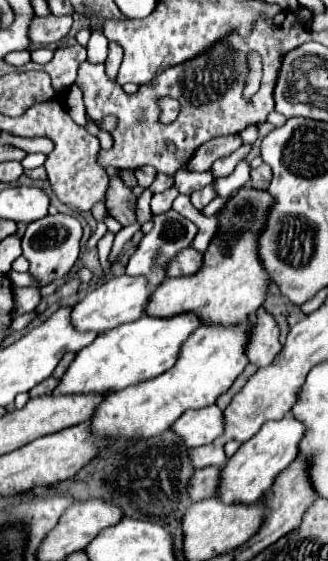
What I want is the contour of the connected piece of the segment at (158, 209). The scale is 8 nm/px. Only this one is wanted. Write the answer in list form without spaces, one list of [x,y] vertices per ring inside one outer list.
[[[168,188],[168,190],[164,190],[164,192],[160,192],[160,194],[154,194],[152,196],[152,202],[150,202],[150,208],[152,208],[152,214],[162,214],[162,212],[166,212],[166,210],[170,210],[172,208],[172,202],[174,202],[174,198],[178,196],[180,192],[178,192],[178,188]]]

